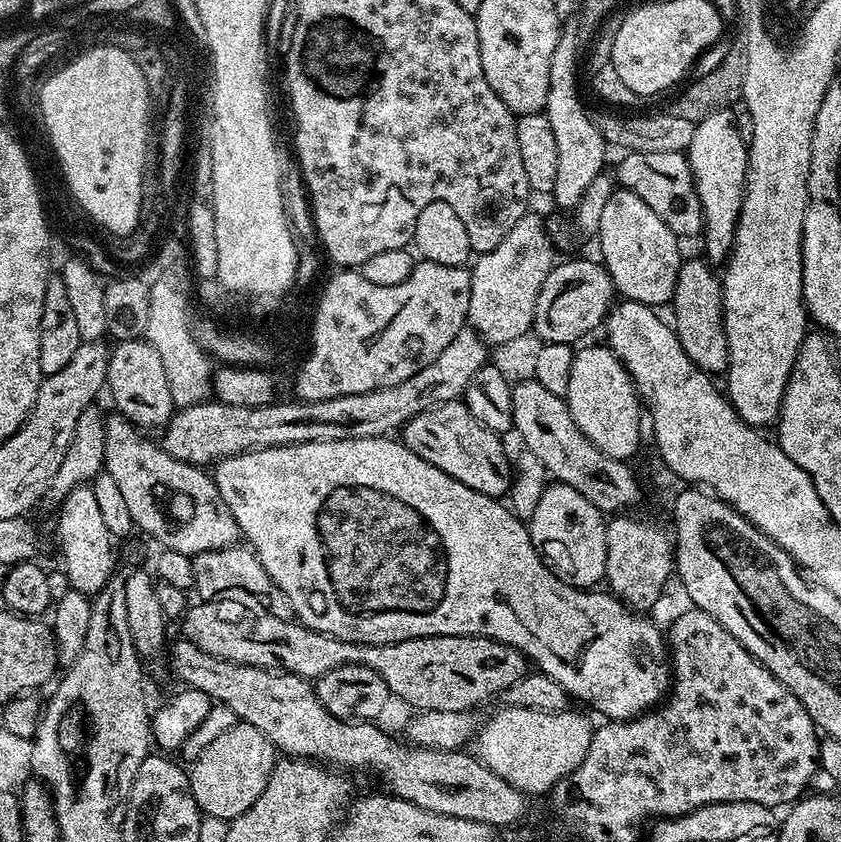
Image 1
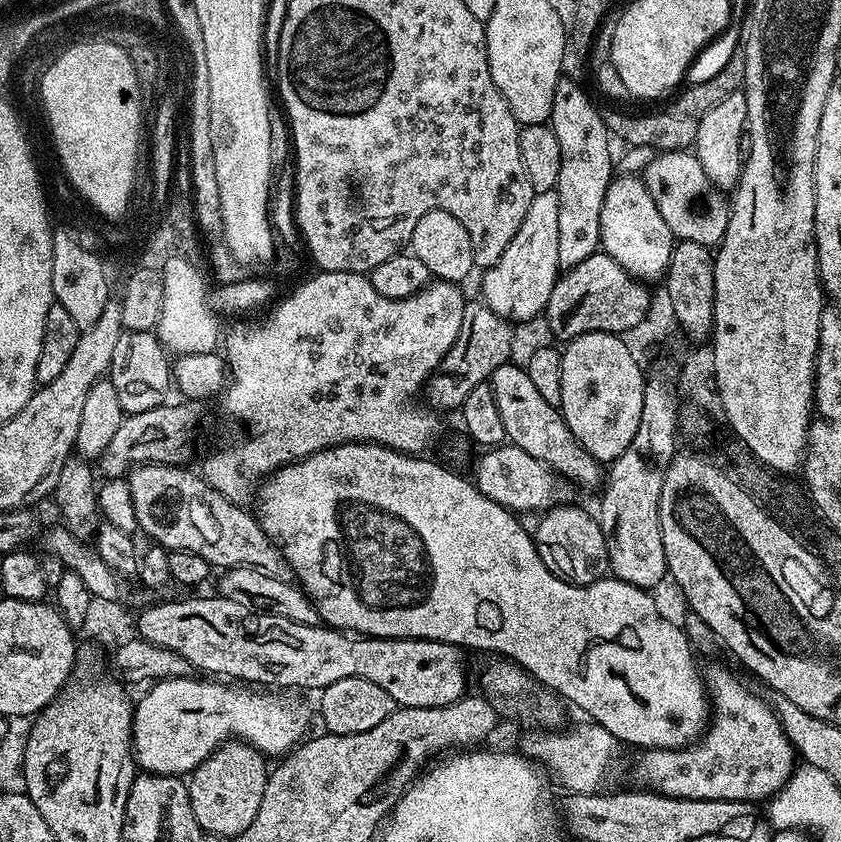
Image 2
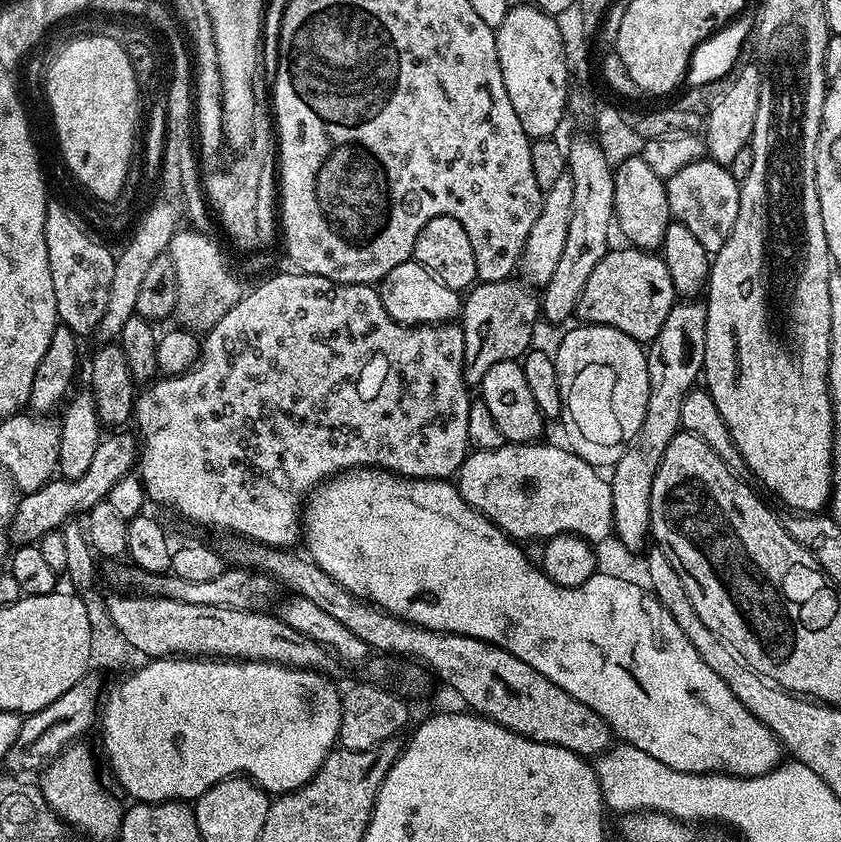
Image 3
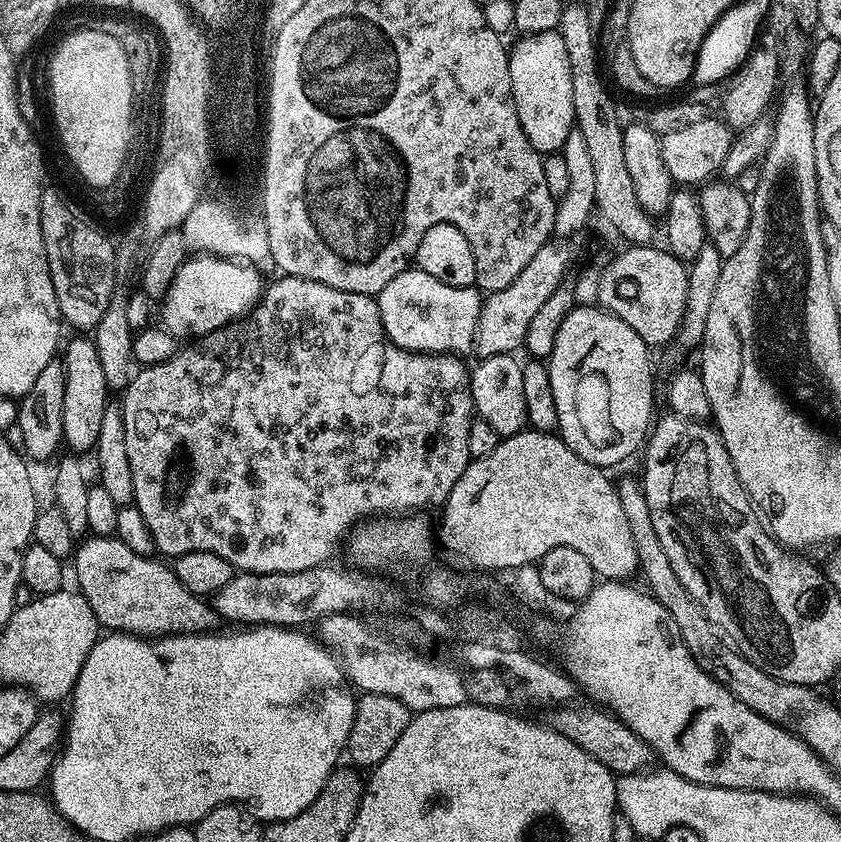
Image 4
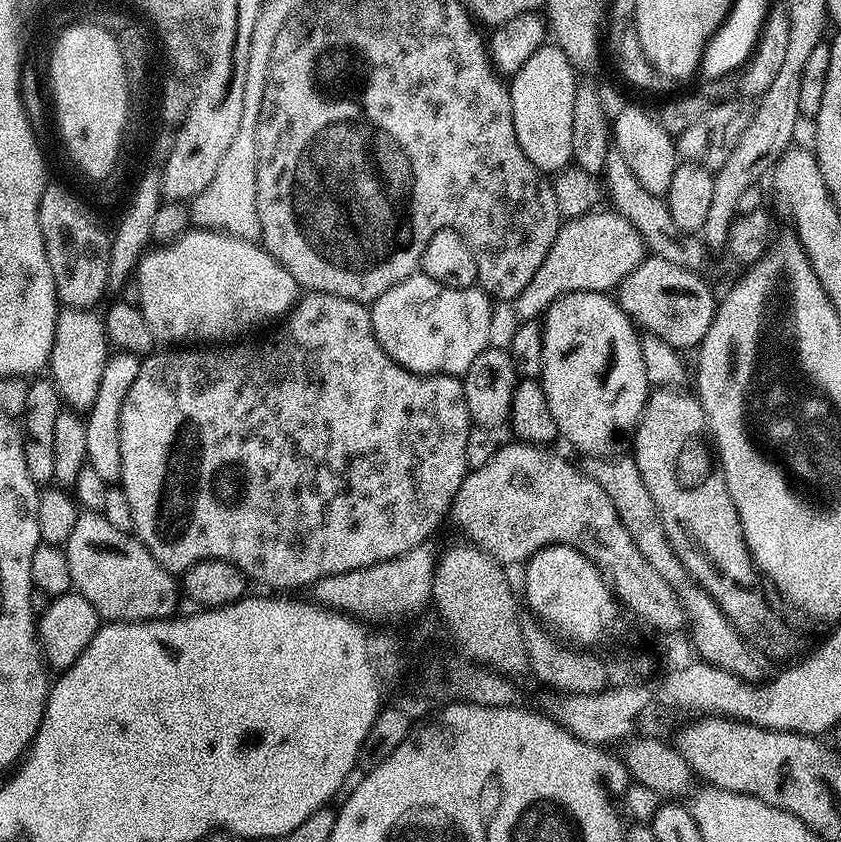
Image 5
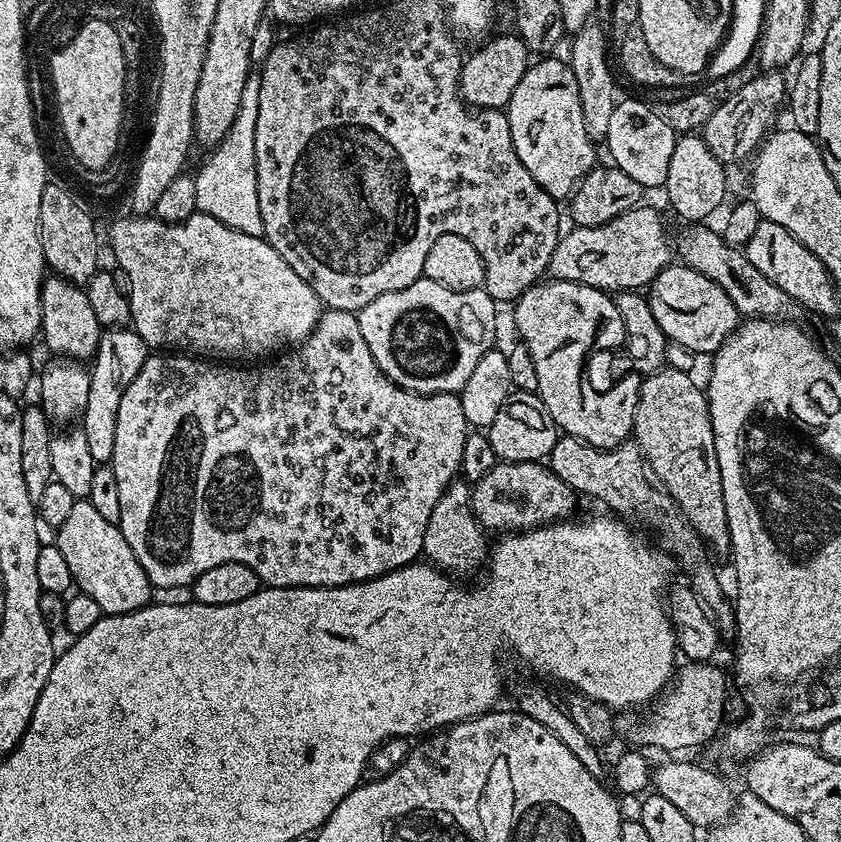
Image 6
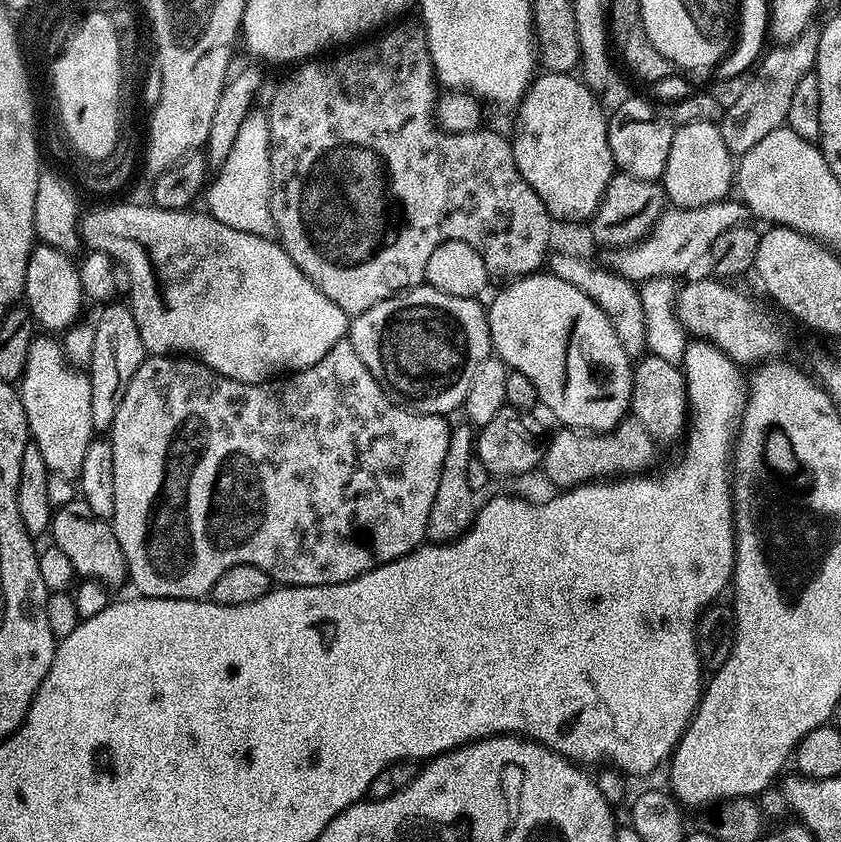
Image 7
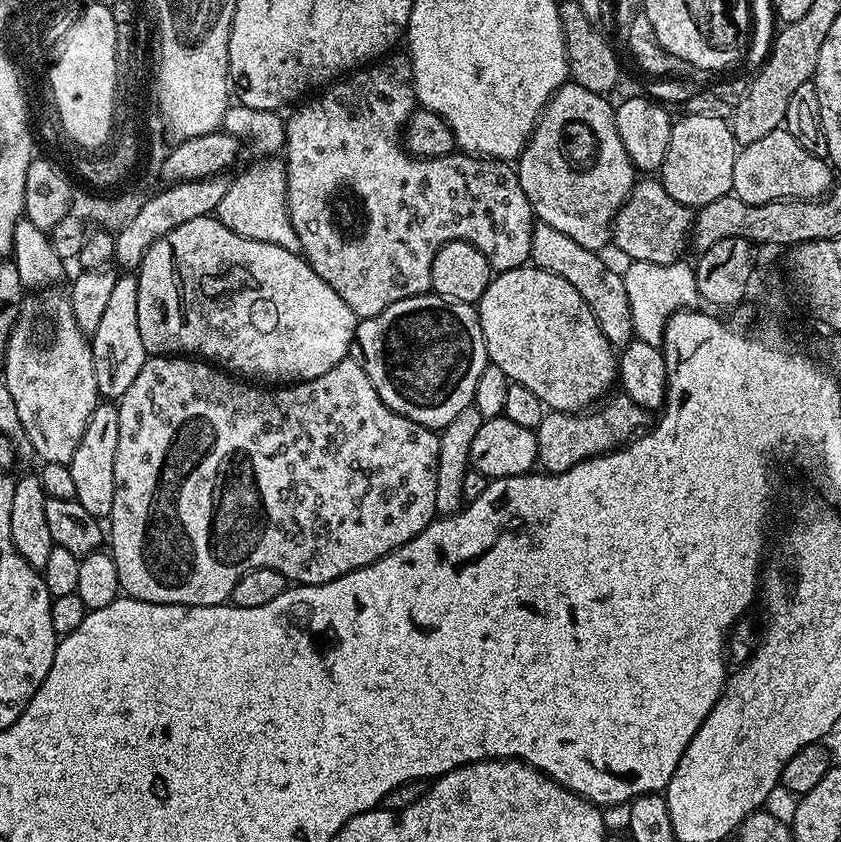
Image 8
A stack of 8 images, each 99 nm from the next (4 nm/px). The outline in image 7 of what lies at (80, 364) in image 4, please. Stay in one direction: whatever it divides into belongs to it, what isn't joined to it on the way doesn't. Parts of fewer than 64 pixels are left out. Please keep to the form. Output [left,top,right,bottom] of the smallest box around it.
[22,243,86,334]

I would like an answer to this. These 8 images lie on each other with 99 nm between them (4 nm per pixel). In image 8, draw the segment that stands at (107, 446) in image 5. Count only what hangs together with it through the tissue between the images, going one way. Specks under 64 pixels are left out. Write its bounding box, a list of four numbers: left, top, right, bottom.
[90,275,149,402]

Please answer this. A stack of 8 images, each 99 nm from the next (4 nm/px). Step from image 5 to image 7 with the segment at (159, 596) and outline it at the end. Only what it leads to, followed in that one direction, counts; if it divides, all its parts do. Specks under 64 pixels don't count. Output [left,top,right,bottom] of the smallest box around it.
[50,498,128,586]

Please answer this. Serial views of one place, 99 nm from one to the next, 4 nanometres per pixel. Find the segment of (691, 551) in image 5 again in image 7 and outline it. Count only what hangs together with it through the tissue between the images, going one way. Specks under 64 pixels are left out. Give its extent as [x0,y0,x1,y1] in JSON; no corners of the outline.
[630,355,688,445]

